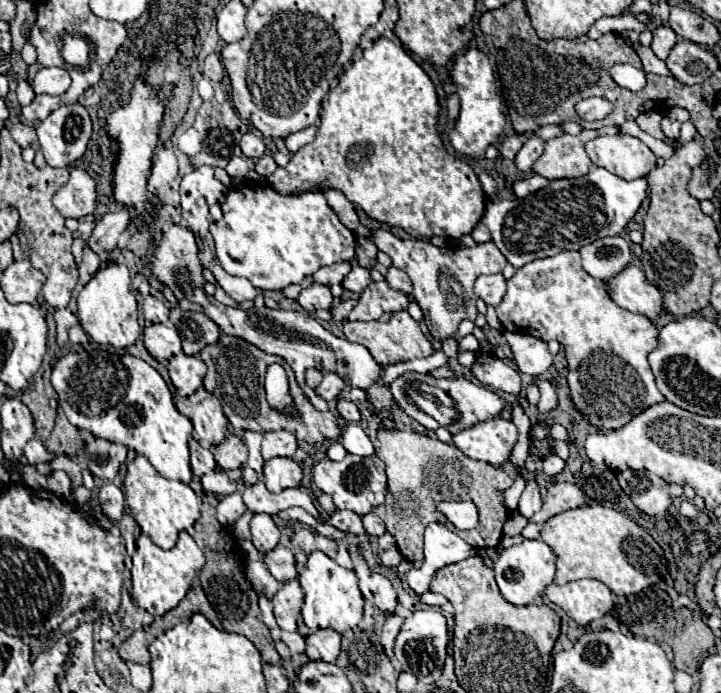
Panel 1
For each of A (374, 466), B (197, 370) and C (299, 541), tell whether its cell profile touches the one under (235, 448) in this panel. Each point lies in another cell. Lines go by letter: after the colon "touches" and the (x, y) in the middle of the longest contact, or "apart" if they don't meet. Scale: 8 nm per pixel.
A: apart
B: apart
C: apart

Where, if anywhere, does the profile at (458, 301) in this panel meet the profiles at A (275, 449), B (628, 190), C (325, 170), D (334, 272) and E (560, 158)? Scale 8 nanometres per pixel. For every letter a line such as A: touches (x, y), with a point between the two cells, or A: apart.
A: apart
B: touches (500, 251)
C: touches (420, 238)
D: apart
E: apart

